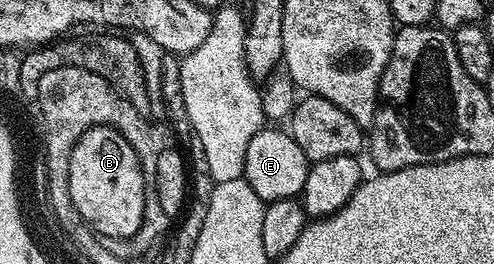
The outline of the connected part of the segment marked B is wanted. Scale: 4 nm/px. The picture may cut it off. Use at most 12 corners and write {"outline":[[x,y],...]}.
{"outline":[[118,130],[70,154],[70,197],[96,233],[142,226],[146,177]]}

